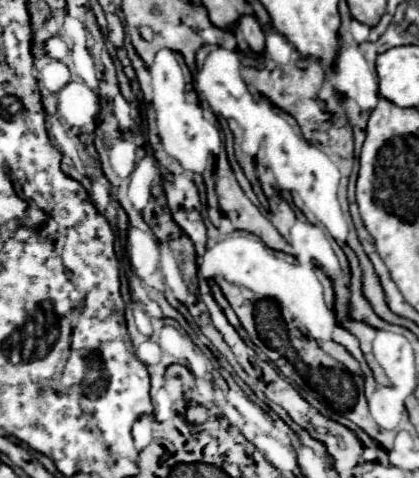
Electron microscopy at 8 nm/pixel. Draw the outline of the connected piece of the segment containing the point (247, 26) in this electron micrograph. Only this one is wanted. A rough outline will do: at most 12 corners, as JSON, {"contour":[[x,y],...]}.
{"contour":[[243,17],[235,29],[251,51],[265,51],[265,35],[255,17]]}

